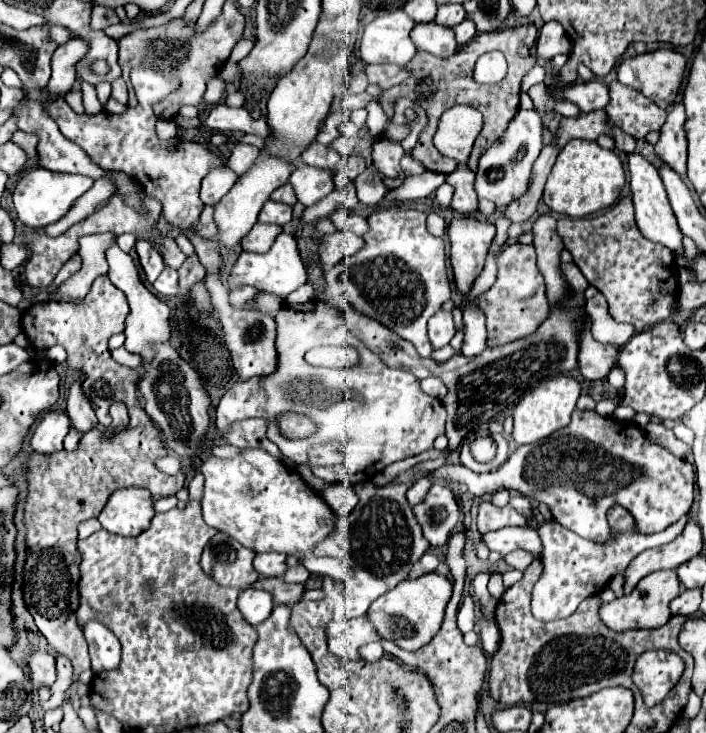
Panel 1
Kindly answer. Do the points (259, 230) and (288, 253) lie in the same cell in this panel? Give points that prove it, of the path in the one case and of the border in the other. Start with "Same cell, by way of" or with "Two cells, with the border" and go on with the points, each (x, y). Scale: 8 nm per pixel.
Two cells, with the border (240, 250), (259, 254), (267, 253), (272, 248), (272, 245), (274, 244), (276, 237), (278, 237), (280, 233), (283, 233)

